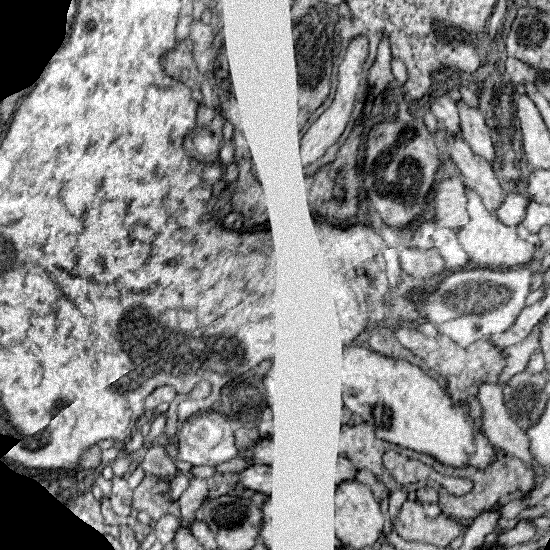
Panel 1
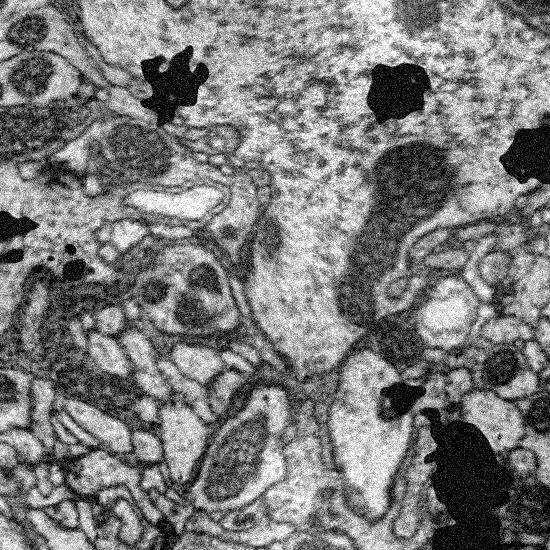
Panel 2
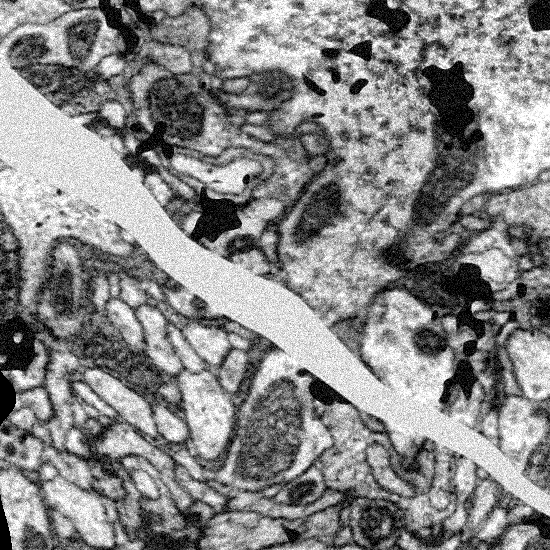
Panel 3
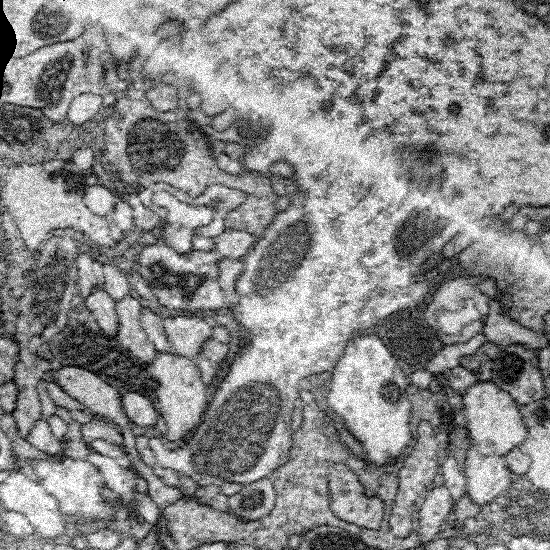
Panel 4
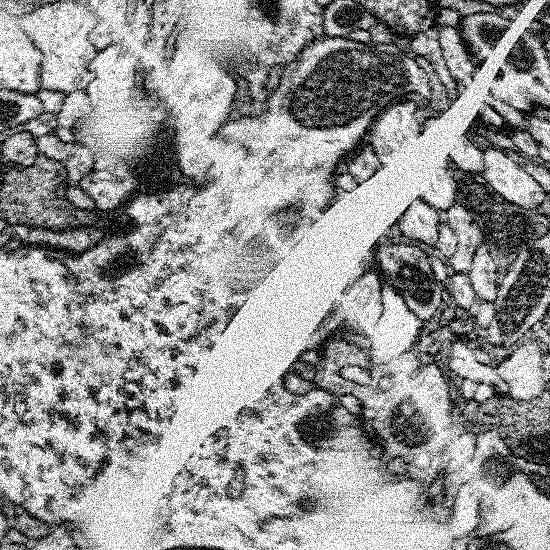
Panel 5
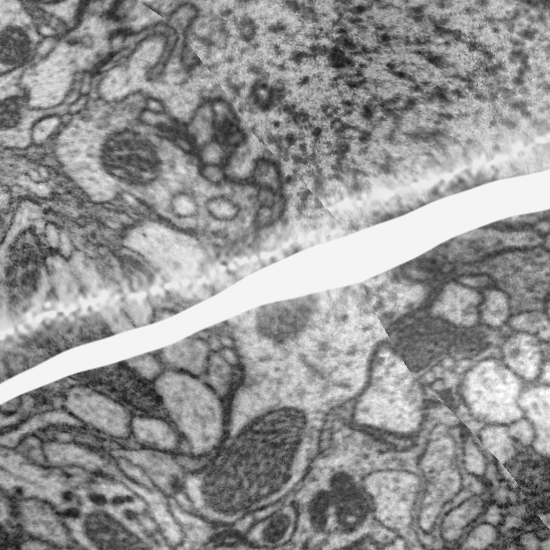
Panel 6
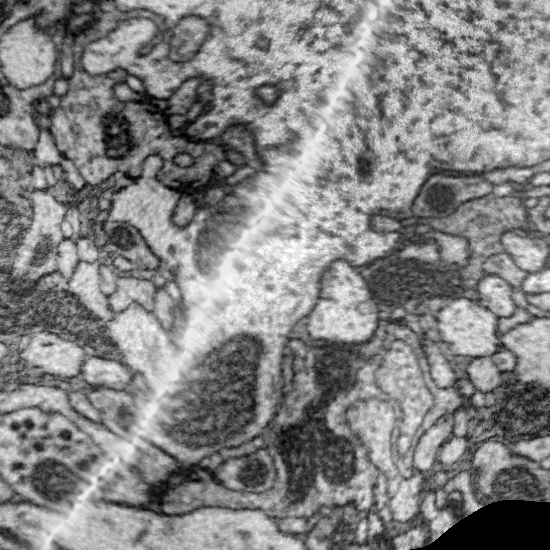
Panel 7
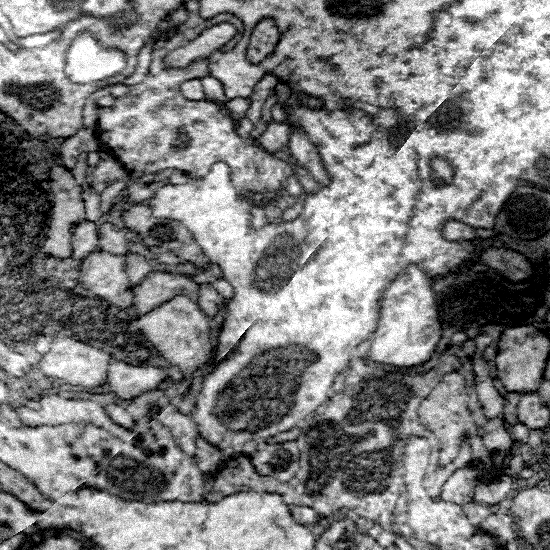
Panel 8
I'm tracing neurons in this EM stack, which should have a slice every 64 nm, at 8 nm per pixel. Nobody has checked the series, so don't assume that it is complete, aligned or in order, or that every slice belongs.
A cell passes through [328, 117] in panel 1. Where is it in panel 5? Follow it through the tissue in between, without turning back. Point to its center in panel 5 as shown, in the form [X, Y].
[393, 327]

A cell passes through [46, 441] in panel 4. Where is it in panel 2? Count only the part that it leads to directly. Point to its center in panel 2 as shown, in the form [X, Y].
[56, 475]

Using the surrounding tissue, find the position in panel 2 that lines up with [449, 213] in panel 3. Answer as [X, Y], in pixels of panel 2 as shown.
[404, 253]

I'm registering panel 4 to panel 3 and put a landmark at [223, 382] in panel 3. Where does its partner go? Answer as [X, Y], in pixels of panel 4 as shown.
[205, 377]

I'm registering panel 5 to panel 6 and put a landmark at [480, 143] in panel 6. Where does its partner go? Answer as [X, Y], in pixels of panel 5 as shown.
[31, 311]

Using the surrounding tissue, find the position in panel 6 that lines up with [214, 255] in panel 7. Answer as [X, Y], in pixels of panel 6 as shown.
[272, 326]

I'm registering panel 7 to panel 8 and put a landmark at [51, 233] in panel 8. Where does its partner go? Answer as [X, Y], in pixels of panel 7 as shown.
[32, 244]

